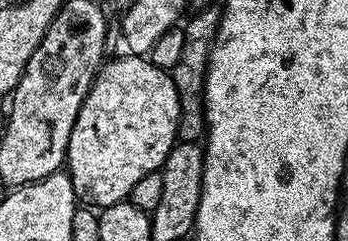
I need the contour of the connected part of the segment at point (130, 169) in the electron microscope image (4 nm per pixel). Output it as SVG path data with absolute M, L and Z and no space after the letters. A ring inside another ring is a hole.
M124 57L114 62L106 61L98 70L71 128L71 140L65 153L65 166L77 201L89 208L104 208L126 201L143 176L160 171L178 141L177 125L181 113L172 73L160 70L148 57Z

